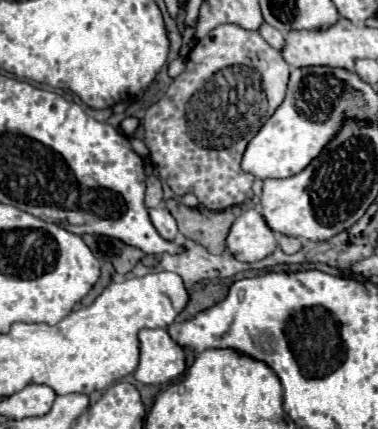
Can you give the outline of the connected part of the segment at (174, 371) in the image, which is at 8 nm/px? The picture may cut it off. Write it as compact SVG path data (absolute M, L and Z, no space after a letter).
M168 330L140 332L140 364L134 378L142 384L168 384L186 372L186 354Z

